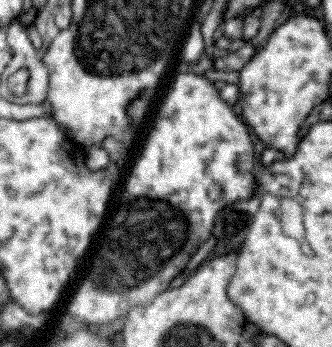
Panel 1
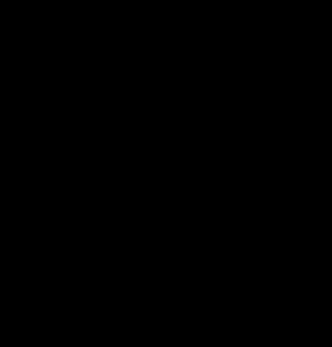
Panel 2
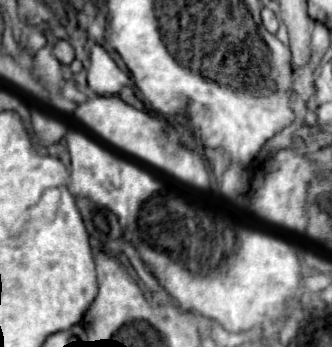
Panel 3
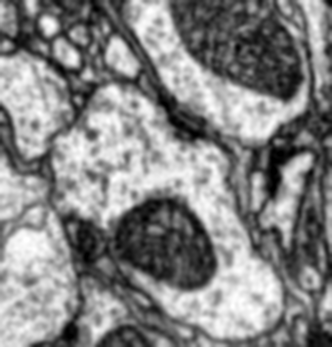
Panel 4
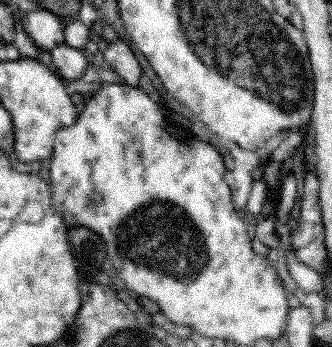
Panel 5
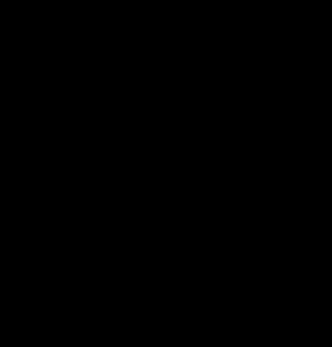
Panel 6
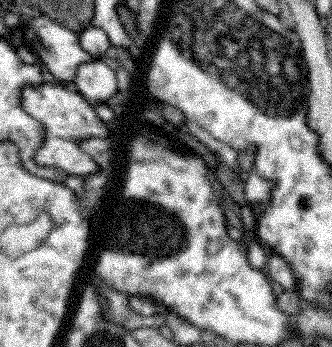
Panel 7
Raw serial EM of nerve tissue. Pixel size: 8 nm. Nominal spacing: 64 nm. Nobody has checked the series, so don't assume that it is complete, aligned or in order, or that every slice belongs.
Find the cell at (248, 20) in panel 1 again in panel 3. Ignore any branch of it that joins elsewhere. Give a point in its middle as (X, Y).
(52, 69)

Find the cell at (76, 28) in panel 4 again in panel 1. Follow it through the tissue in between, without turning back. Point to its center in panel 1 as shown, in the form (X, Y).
(232, 28)

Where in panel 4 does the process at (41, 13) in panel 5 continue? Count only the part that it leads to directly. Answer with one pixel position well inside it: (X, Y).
(48, 26)

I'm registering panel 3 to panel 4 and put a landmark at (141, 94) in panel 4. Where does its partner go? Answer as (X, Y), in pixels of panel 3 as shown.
(125, 108)

